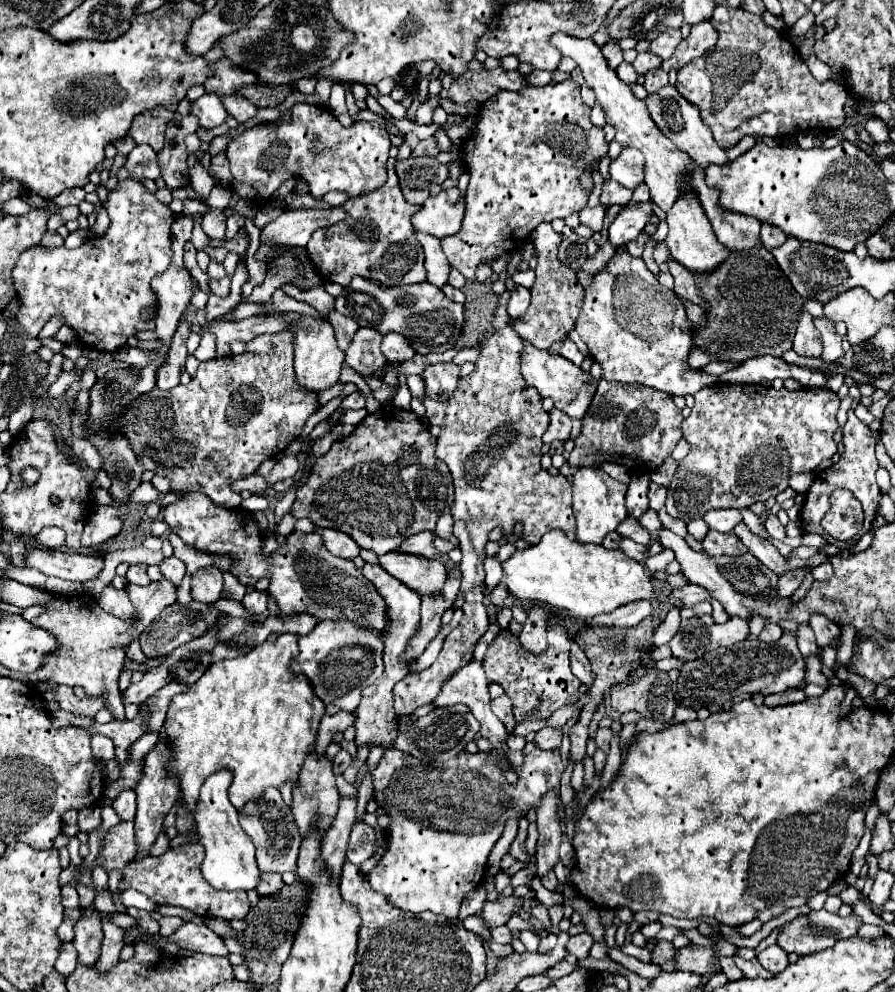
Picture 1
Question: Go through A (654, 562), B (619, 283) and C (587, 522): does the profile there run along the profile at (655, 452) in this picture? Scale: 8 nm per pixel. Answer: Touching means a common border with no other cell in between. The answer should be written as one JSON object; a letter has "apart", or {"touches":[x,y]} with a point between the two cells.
{"A":"apart","B":{"touches":[638,383]},"C":{"touches":[588,465]}}

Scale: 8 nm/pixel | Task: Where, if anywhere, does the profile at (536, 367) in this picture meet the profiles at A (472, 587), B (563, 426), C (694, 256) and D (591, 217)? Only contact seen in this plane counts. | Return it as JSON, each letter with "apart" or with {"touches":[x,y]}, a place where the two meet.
{"A":{"touches":[522,374]},"B":{"touches":[564,413]},"C":"apart","D":"apart"}

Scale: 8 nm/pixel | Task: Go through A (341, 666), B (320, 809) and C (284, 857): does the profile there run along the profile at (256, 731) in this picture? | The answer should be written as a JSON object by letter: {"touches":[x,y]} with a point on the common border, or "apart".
{"A":{"touches":[304,675]},"B":{"touches":[302,765]},"C":{"touches":[260,798]}}

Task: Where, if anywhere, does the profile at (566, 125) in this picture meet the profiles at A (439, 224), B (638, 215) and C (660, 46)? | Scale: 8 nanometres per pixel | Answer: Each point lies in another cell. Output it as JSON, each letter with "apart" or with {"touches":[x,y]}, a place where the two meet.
{"A":{"touches":[461,221]},"B":"apart","C":"apart"}

